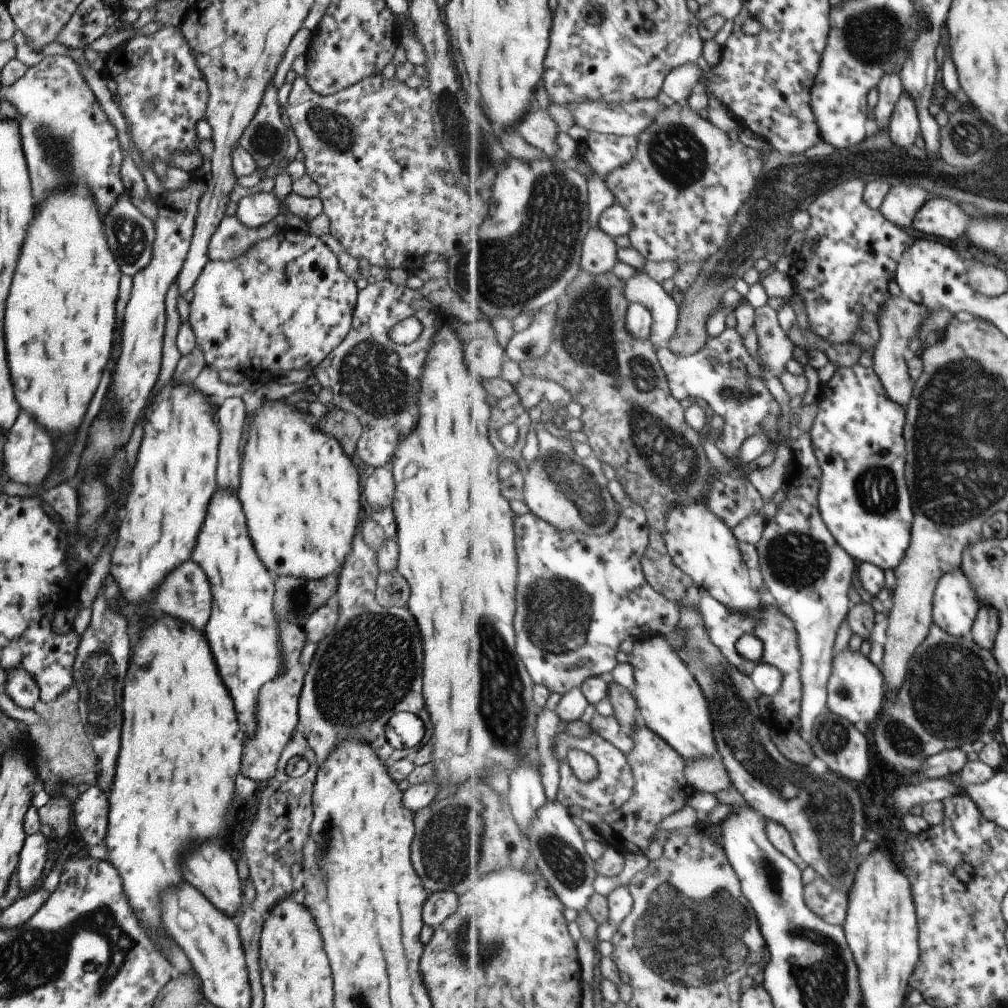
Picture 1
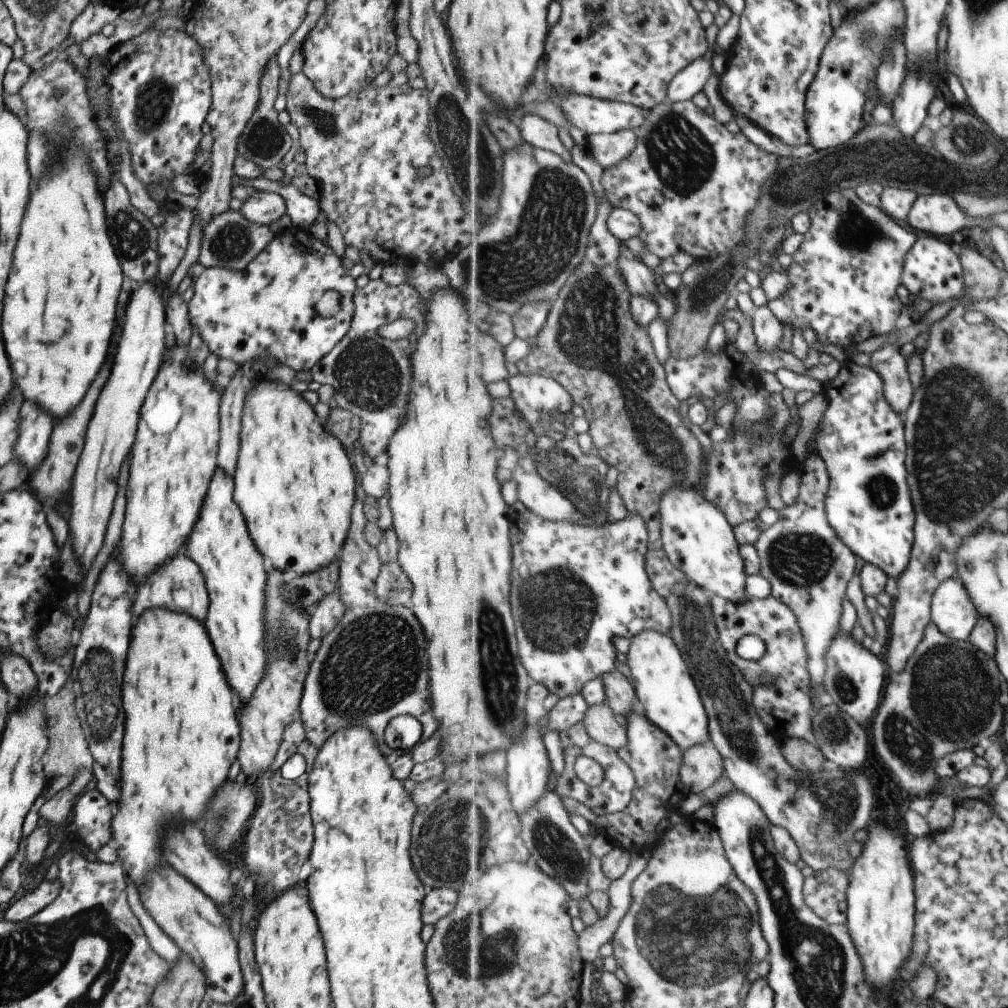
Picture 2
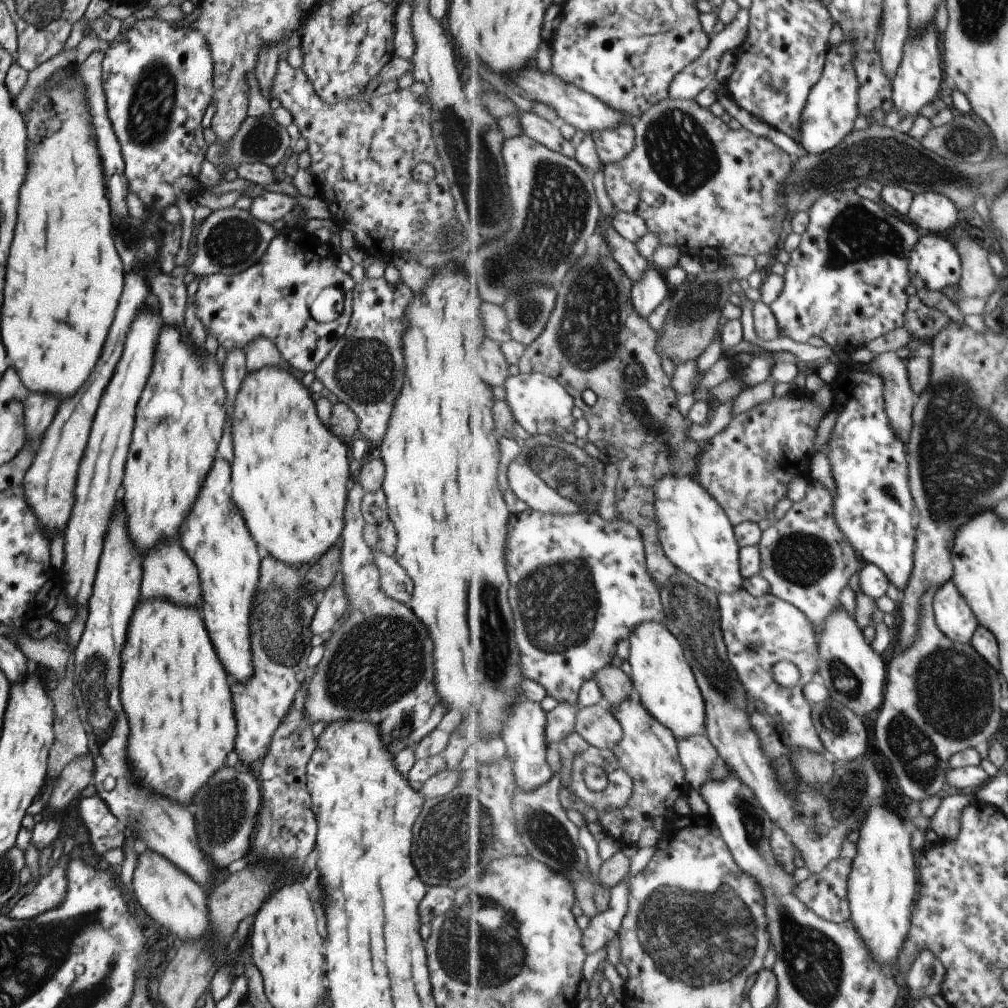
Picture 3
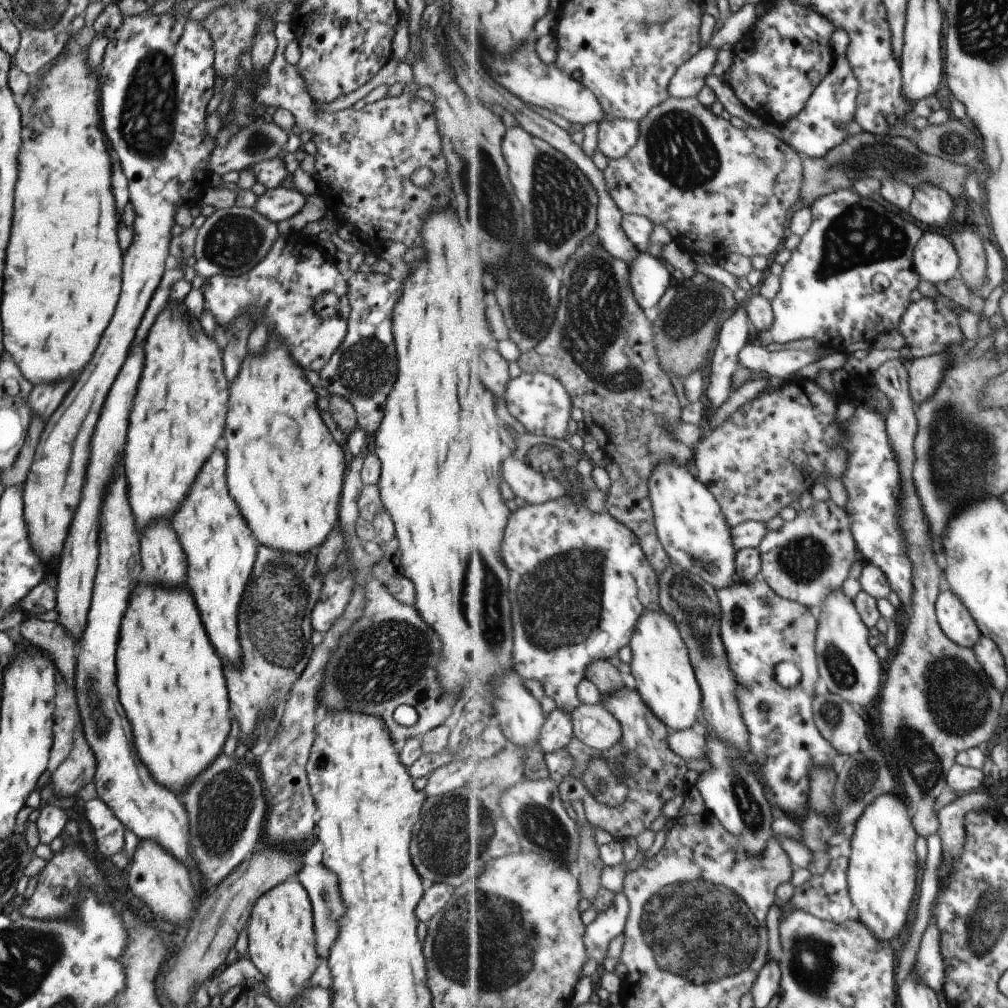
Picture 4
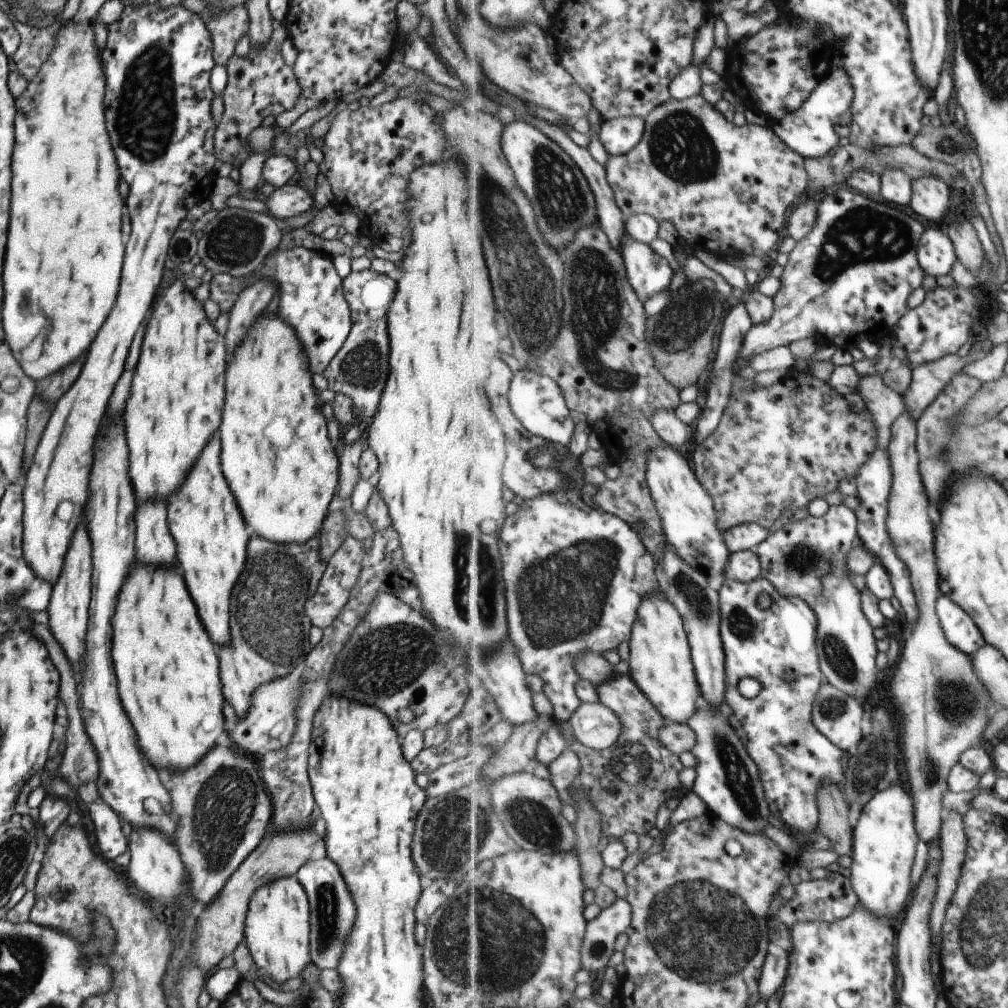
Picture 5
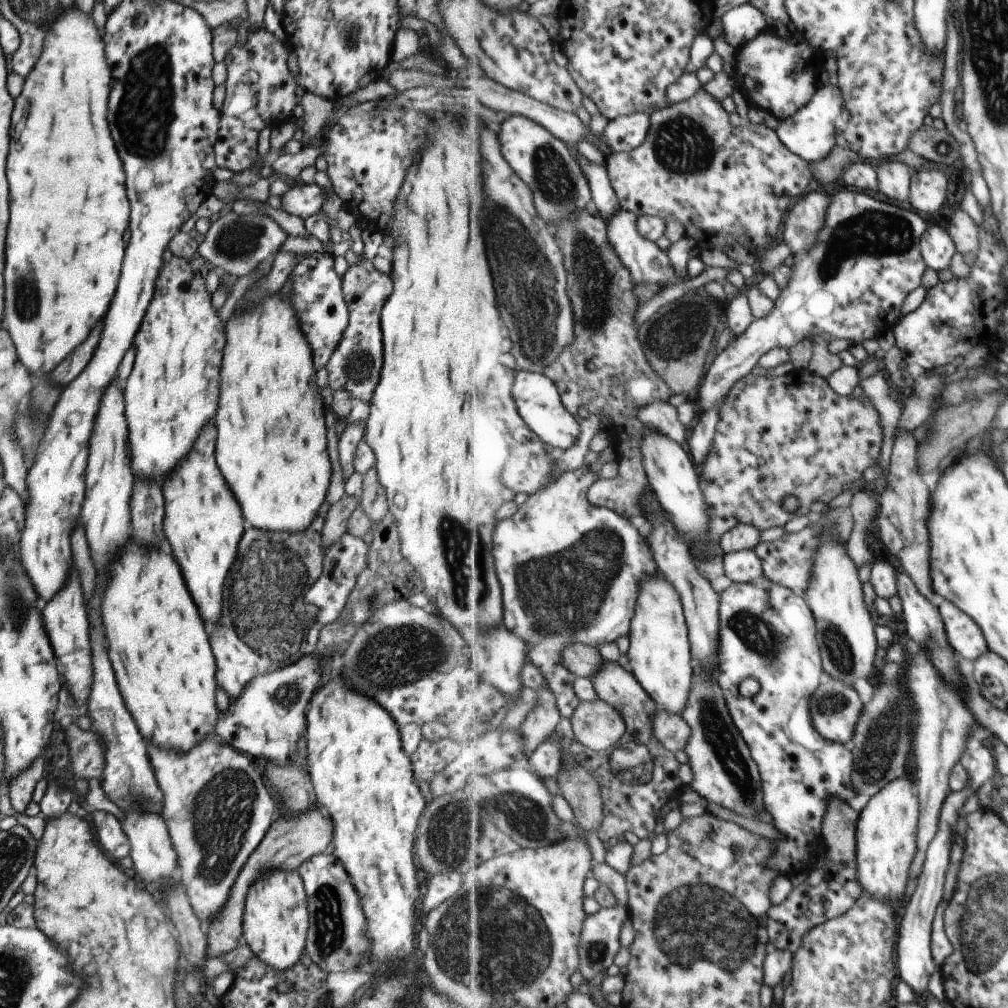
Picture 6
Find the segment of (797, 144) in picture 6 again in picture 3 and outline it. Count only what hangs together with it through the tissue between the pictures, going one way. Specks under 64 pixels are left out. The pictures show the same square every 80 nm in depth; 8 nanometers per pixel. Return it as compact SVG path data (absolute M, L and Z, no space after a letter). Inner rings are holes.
M845 39L840 46L830 49L828 52L824 75L809 95L808 104L802 115L801 134L798 136L798 140L795 140L799 142L805 152L814 155L827 153L831 148L843 143L848 134L854 131L855 120L860 113L861 88L855 56L857 56L856 48Z

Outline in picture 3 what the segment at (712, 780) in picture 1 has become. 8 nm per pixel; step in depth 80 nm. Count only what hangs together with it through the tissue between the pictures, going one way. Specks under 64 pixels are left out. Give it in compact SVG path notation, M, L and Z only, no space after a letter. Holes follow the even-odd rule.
M691 735L677 739L680 759L686 770L686 779L692 788L700 790L710 778L711 766L719 758L717 747L708 735Z

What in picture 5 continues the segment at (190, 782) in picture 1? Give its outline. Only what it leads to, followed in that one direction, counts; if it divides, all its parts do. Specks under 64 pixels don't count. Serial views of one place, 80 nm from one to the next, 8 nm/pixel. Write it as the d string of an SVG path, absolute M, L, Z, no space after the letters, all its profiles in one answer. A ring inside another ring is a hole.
M135 562L121 584L121 594L117 594L117 606L111 624L113 638L110 653L117 692L121 706L137 734L139 748L159 770L173 768L175 772L181 772L189 768L212 749L219 732L225 730L221 713L223 698L217 678L219 660L209 636L197 620L197 610L187 594L183 578L173 568Z

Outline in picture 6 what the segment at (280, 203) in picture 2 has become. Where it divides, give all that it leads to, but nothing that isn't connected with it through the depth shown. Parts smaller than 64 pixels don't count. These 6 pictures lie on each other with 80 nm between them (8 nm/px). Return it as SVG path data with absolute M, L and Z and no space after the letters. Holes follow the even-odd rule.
M311 183L310 185L291 186L279 198L286 213L306 219L308 216L321 211L321 206L323 206L327 195L317 185Z

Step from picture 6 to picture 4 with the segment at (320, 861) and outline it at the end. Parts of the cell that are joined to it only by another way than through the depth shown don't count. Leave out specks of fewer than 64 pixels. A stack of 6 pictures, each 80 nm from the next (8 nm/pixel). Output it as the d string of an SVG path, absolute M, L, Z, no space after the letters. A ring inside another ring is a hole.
M321 862L302 867L296 879L307 893L312 908L314 949L319 959L326 958L337 936L337 920L345 914L345 904L337 892L337 880Z

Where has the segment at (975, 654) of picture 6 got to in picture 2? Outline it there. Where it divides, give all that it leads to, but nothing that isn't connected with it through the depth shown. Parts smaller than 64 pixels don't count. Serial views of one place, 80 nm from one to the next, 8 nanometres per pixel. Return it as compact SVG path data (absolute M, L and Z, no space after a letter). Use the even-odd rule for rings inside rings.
M951 577L932 596L932 622L952 639L967 641L980 614L961 579Z

